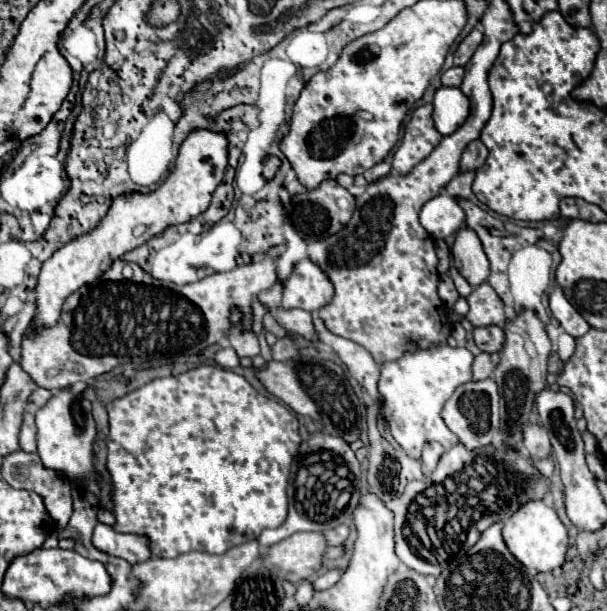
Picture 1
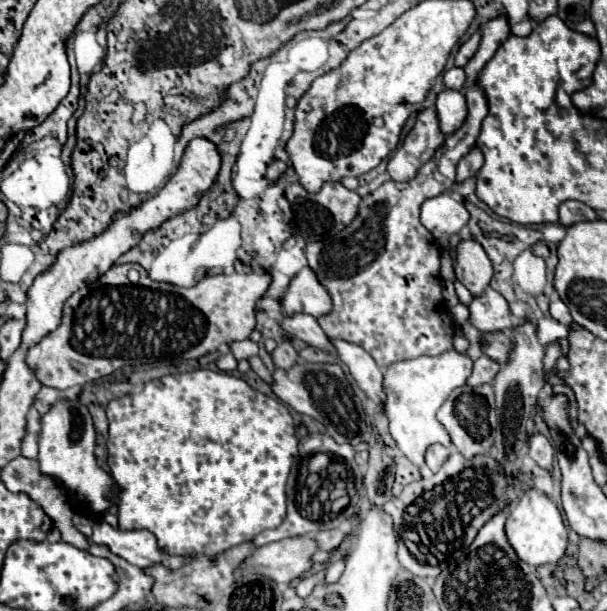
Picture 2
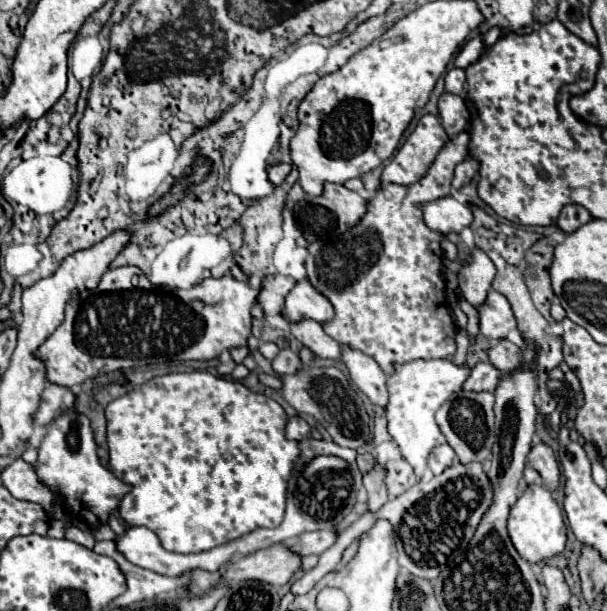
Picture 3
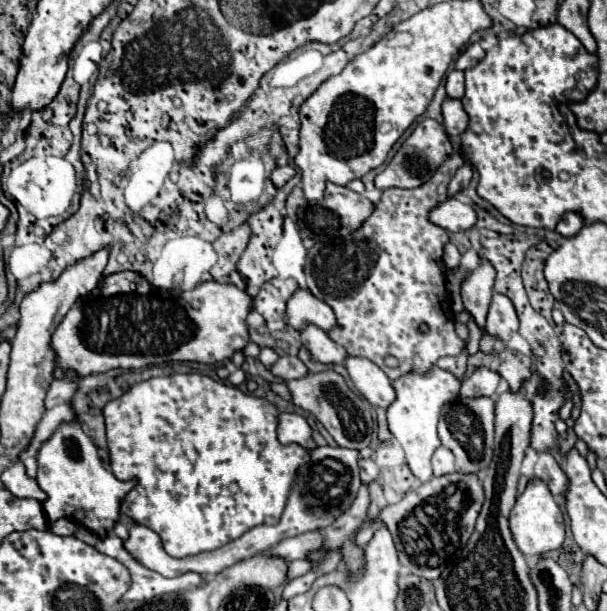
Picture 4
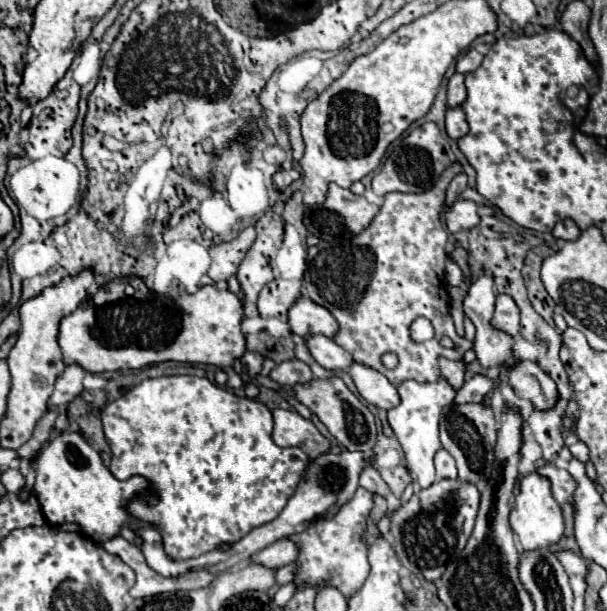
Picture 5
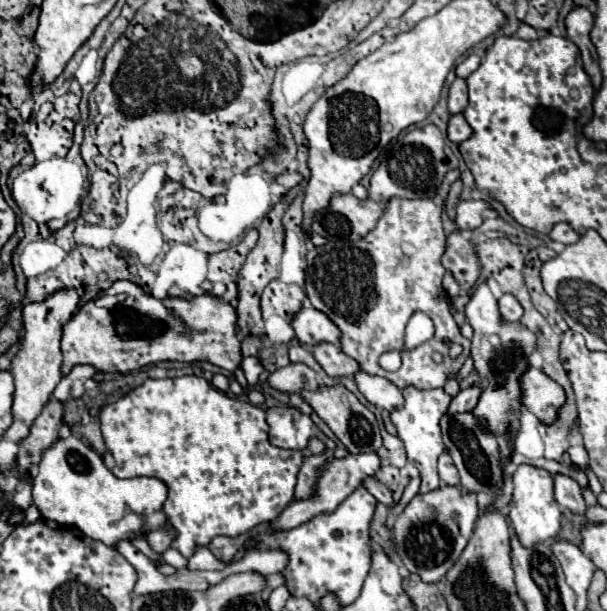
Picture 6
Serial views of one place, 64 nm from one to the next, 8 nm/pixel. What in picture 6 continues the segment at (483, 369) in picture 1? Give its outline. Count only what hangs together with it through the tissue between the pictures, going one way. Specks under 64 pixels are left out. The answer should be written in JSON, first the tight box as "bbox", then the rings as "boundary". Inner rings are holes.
{"bbox":[448,386,480,414],"boundary":[[[472,386],[462,390],[450,404],[448,414],[458,414],[458,412],[470,412],[476,404],[478,404],[478,396],[480,396],[480,388]]]}

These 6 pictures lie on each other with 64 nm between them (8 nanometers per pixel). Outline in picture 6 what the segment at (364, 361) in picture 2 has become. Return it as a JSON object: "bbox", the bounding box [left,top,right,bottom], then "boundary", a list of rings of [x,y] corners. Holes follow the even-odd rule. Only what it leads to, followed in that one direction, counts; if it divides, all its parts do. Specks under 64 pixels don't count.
{"bbox":[354,372,404,412],"boundary":[[[358,372],[354,380],[370,404],[380,406],[388,412],[404,406],[402,392],[390,380],[384,380],[380,376],[368,376],[366,372]]]}

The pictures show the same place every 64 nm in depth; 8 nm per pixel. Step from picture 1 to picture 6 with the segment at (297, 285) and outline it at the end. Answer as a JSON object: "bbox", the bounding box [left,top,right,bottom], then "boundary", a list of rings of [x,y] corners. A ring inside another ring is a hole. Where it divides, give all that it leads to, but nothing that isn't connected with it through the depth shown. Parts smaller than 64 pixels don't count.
{"bbox":[292,308,340,348],"boundary":[[[302,308],[292,320],[292,328],[296,338],[308,348],[322,342],[340,342],[340,330],[328,320],[328,316],[324,316],[324,312],[316,312],[314,308]]]}

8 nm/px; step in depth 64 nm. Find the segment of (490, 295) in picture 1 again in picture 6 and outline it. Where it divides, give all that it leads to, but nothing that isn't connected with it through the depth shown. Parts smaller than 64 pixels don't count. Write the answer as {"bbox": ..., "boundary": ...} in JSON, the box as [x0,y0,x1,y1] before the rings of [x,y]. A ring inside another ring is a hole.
{"bbox":[498,294,524,322],"boundary":[[[504,294],[500,300],[498,300],[498,306],[500,306],[500,314],[506,322],[518,322],[524,314],[520,302],[512,296],[512,294]]]}

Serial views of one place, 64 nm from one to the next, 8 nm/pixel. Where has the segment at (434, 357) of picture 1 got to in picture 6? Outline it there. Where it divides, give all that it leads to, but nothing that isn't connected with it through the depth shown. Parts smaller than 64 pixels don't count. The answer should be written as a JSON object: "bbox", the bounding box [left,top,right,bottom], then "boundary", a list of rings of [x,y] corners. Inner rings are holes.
{"bbox":[392,388,452,494],"boundary":[[[406,388],[404,390],[404,400],[406,400],[404,408],[392,412],[392,422],[398,428],[398,436],[400,436],[400,440],[406,446],[408,460],[420,470],[420,476],[422,476],[420,492],[426,494],[426,492],[432,492],[432,490],[440,488],[436,462],[438,462],[438,456],[444,452],[444,442],[442,442],[442,434],[440,434],[438,422],[440,422],[442,414],[448,410],[448,404],[450,404],[452,398],[442,388],[436,388],[436,390]]]}

